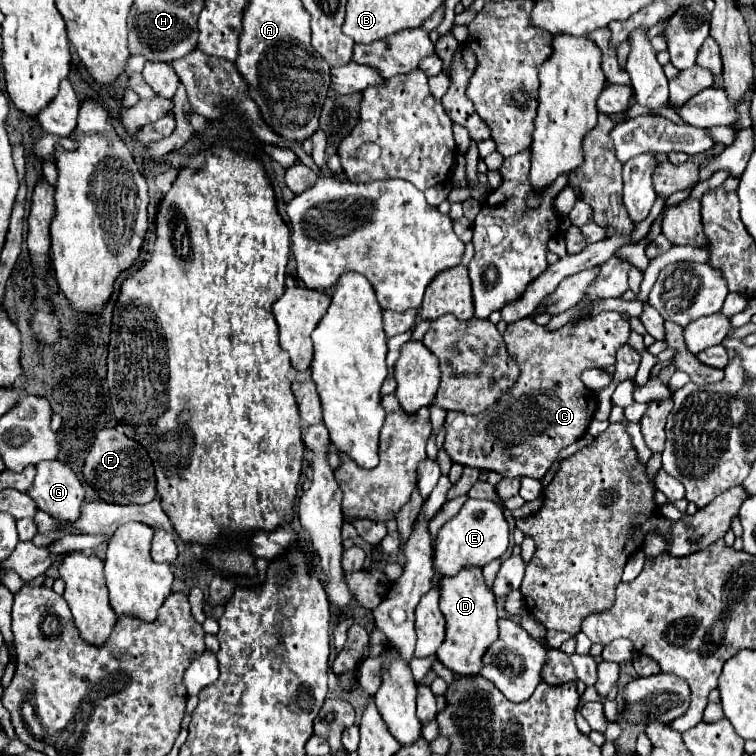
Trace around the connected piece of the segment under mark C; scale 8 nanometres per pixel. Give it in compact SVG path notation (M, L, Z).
M606 311L548 331L544 325L538 325L534 317L536 313L508 323L504 331L508 351L522 367L516 387L504 393L500 403L484 411L484 415L446 413L444 451L454 463L500 471L504 477L528 475L540 479L558 459L560 451L586 433L598 405L598 395L582 383L580 375L592 367L614 365L616 349L628 341L630 323L620 313Z

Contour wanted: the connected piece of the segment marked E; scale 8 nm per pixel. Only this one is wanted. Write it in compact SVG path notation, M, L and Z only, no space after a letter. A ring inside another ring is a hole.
M468 499L460 513L448 521L440 533L438 533L438 543L436 543L436 567L444 577L456 575L460 567L470 567L478 565L484 567L496 557L502 557L508 549L508 537L510 537L510 527L504 517L504 509L490 499Z

